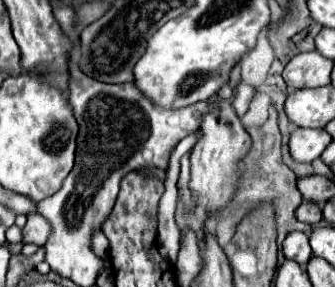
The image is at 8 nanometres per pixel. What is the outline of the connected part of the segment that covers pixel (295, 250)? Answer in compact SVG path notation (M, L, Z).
M289 233L283 241L283 255L287 259L297 261L301 267L305 267L311 259L311 245L309 245L309 237L305 233Z

